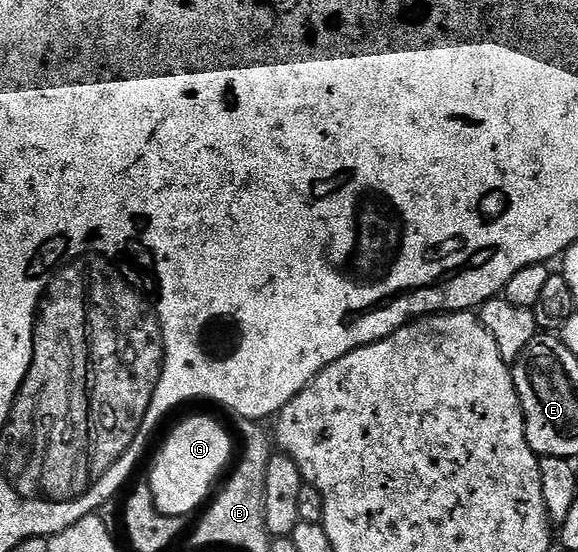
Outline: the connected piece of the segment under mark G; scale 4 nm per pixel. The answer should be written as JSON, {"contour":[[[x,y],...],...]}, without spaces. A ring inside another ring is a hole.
{"contour":[[[195,415],[192,419],[177,424],[172,429],[171,436],[164,441],[163,448],[156,453],[155,464],[151,467],[149,482],[157,509],[166,515],[184,517],[190,516],[190,511],[198,512],[208,502],[216,486],[215,478],[223,470],[224,472],[228,470],[232,462],[230,459],[231,439],[217,420]],[[227,462],[229,462],[228,467]],[[211,486],[213,486],[212,491]]]}

